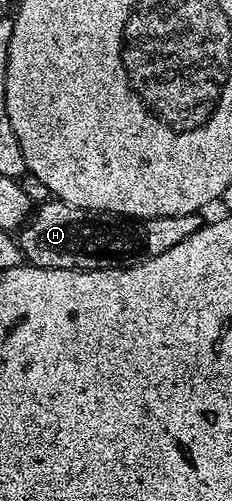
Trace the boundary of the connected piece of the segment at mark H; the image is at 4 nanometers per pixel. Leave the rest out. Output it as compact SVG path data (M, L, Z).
M53 197L33 210L18 238L24 258L31 266L101 271L107 267L132 267L144 259L158 257L158 253L166 253L166 249L174 249L174 245L186 241L190 233L198 233L205 222L200 213L154 217L143 222L114 221L113 216L87 211Z

